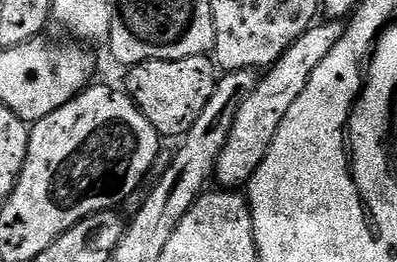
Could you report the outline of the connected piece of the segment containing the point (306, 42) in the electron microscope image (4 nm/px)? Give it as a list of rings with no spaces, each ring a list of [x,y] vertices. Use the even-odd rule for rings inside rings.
[[[326,19],[311,25],[307,33],[300,35],[300,39],[296,39],[296,43],[292,43],[292,47],[288,47],[288,51],[284,51],[284,55],[259,76],[257,87],[242,101],[228,143],[218,160],[216,181],[219,186],[242,187],[254,176],[264,155],[268,155],[268,147],[272,147],[272,139],[276,139],[276,131],[280,131],[280,123],[284,123],[284,115],[288,115],[292,103],[300,99],[300,91],[308,87],[312,71],[316,71],[328,51],[340,43],[343,28],[341,20]]]

